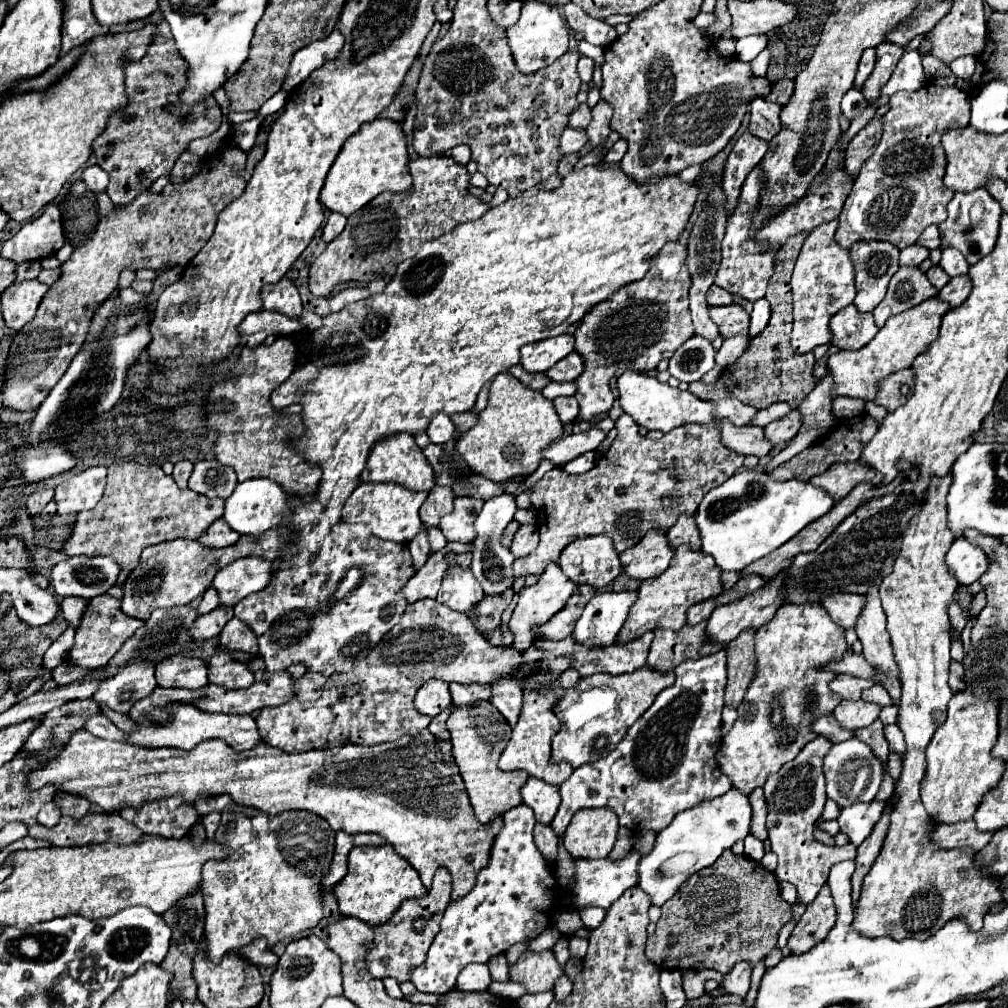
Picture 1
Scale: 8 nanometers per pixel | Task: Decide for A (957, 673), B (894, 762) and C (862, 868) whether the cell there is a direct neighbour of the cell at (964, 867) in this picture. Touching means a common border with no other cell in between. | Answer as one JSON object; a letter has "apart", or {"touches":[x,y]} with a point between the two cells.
{"A":{"touches":[947,678]},"B":{"touches":[901,769]},"C":{"touches":[877,855]}}

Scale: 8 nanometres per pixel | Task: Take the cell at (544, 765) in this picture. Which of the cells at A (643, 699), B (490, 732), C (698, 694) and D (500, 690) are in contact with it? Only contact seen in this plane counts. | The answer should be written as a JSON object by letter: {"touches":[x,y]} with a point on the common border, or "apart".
{"A":{"touches":[556,732]},"B":{"touches":[500,756]},"C":{"touches":[568,778]},"D":{"touches":[521,705]}}

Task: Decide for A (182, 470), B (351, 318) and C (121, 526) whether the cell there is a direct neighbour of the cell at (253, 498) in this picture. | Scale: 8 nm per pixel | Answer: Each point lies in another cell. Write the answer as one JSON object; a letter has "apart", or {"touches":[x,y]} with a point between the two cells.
{"A":"apart","B":{"touches":[293,511]},"C":{"touches":[224,509]}}

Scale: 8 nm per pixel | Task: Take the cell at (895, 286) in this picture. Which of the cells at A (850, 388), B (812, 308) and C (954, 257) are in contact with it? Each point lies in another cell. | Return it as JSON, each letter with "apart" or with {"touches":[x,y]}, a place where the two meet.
{"A":{"touches":[907,310]},"B":"apart","C":"apart"}

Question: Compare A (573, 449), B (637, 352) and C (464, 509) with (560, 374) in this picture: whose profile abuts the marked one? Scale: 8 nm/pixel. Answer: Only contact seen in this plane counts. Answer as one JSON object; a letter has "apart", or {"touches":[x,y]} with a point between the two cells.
{"A":"apart","B":{"touches":[583,360]},"C":"apart"}

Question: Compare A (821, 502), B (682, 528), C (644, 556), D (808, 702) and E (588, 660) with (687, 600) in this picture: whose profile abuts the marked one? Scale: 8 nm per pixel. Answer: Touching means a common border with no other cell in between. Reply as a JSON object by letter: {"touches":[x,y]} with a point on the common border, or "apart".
{"A":{"touches":[712,557]},"B":{"touches":[688,546]},"C":{"touches":[663,567]},"D":"apart","E":{"touches":[634,639]}}

